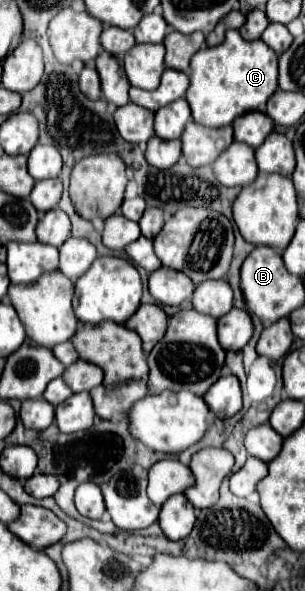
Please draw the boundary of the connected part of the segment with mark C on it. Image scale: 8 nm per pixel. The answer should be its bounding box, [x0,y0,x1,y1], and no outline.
[187,29,277,127]

